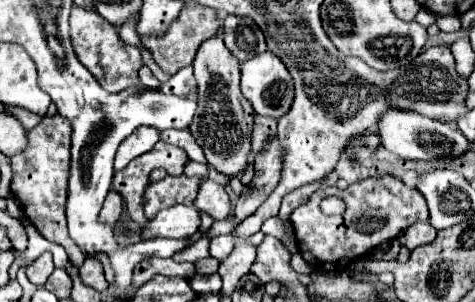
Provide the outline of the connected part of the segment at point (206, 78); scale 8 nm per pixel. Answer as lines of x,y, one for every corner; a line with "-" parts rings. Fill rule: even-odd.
220,32
204,40
192,62
194,78
200,90
200,102
194,122
190,124
190,132
204,148
208,164
212,164
224,176
236,176
248,164
254,110
252,104
248,104
248,100
240,92
240,78
232,78
232,62
220,62
220,42

